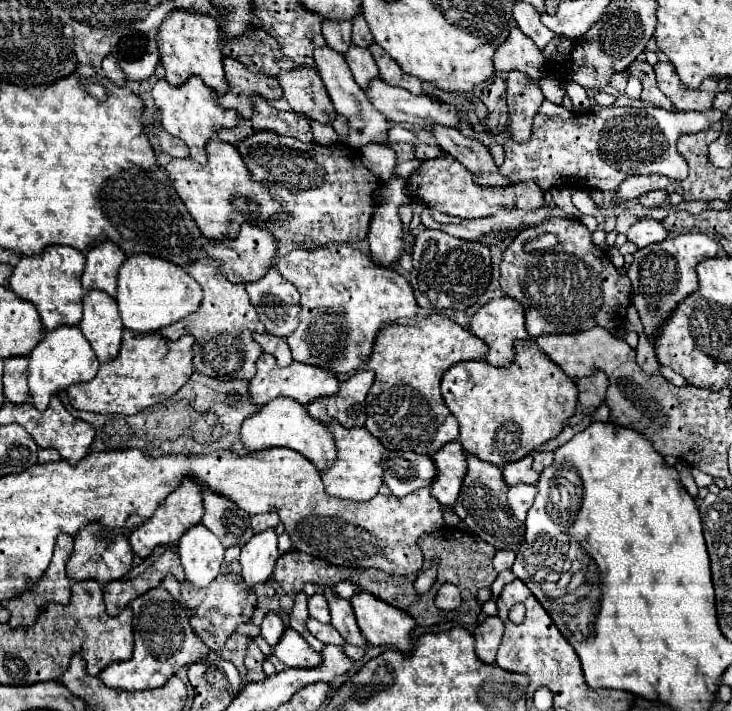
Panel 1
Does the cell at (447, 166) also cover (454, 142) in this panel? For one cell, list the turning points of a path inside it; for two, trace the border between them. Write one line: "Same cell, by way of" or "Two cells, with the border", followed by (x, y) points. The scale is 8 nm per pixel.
Two cells, with the border (443, 152), (455, 157), (456, 161), (466, 167), (473, 175), (474, 181), (482, 187), (506, 188), (513, 184)

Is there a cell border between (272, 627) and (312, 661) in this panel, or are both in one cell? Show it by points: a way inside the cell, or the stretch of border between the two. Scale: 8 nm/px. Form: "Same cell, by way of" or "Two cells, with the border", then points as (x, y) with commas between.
Two cells, with the border (272, 648), (276, 647), (276, 645), (279, 643), (279, 640), (282, 638), (283, 632), (288, 627)

